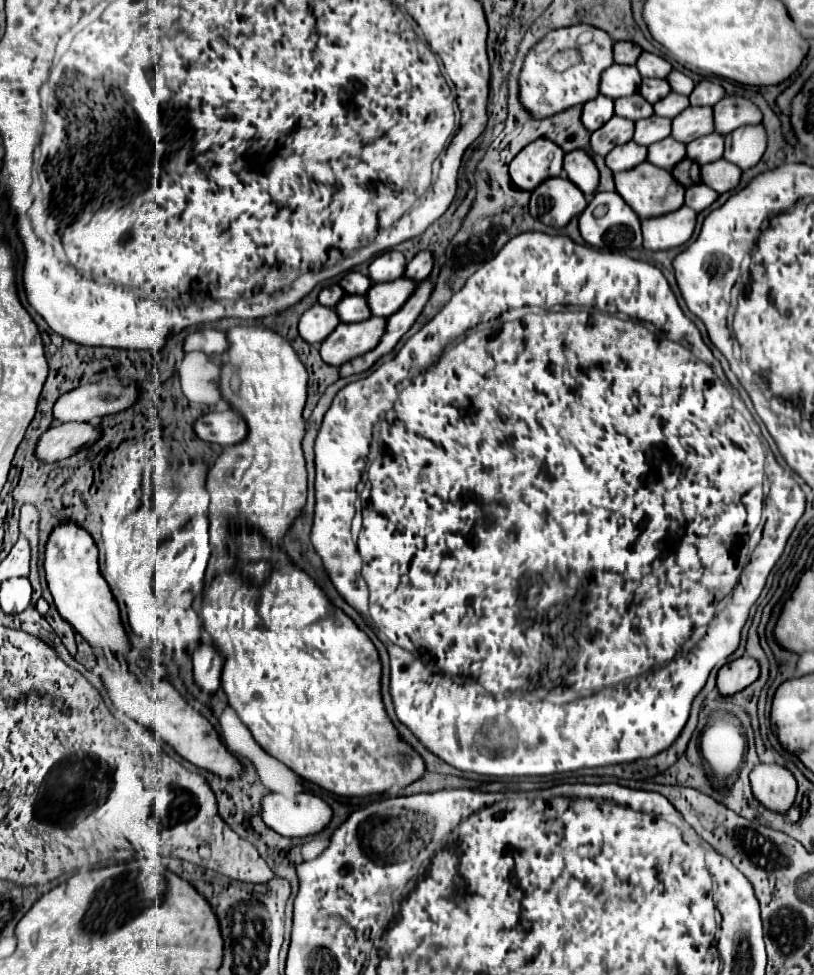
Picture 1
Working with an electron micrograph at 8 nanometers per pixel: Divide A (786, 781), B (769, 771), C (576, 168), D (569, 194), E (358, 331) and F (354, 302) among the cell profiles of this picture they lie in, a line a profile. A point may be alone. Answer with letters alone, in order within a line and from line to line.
A B
C
D
E
F

